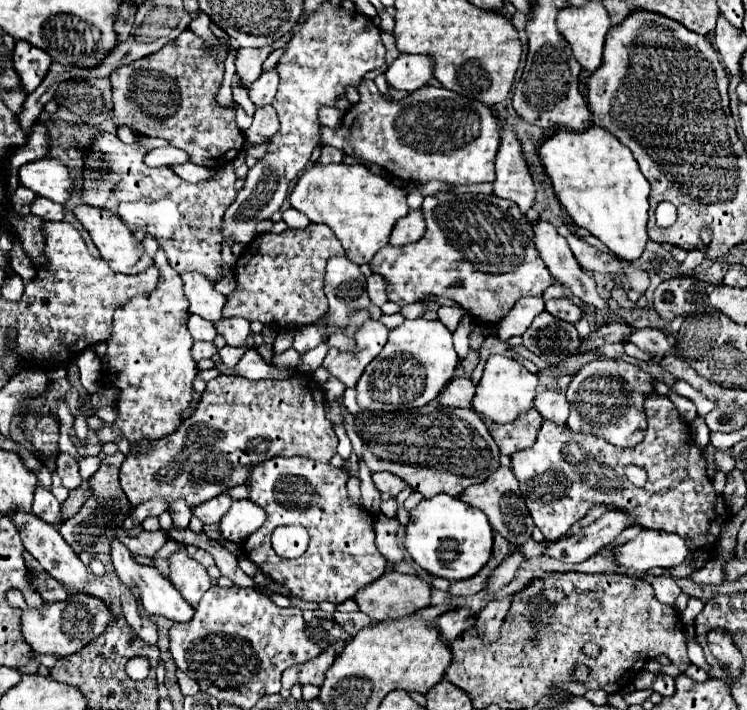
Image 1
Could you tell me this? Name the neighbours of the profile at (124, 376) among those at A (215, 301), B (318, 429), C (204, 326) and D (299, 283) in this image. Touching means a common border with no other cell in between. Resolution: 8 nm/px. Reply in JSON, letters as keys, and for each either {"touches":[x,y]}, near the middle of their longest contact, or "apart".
{"A":{"touches":[184,293]},"B":{"touches":[158,437]},"C":{"touches":[188,329]},"D":"apart"}

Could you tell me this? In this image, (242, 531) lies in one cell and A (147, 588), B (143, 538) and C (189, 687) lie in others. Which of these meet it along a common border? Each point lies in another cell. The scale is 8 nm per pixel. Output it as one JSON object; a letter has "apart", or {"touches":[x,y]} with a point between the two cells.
{"A":"apart","B":"apart","C":"apart"}

